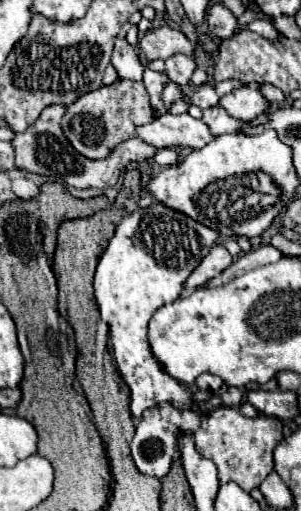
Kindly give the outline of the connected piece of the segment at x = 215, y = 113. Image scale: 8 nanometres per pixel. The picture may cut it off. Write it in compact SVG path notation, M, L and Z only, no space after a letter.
M220 105L204 109L204 117L202 117L202 121L210 127L210 131L212 131L214 135L234 133L234 131L242 125L242 121L240 121L240 119L234 119L234 117L226 115L226 111L222 111L222 107L220 107Z

